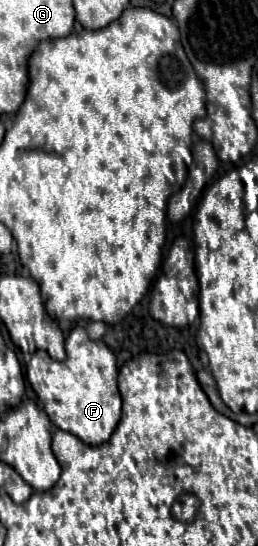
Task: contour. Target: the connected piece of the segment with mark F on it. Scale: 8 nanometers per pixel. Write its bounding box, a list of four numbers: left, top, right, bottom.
[26,326,122,446]

